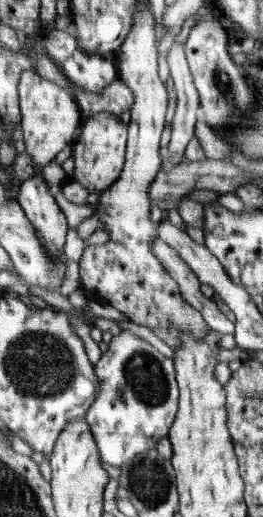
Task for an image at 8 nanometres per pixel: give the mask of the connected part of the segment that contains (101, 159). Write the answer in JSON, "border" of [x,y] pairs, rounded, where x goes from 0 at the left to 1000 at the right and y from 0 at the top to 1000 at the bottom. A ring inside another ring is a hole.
{"border":[[[403,217],[331,222],[274,290],[285,319],[270,350],[304,354],[338,375],[411,366],[445,352],[475,325],[475,294],[479,244],[449,232],[449,224]]]}

